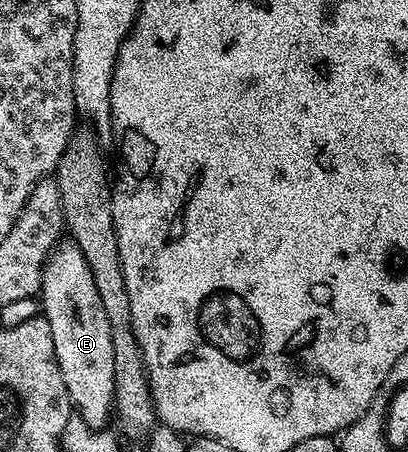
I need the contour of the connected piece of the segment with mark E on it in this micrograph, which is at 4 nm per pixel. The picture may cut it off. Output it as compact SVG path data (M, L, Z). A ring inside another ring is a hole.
M70 240L57 242L44 264L38 297L42 303L42 317L50 324L50 336L54 336L54 356L68 389L68 398L88 426L103 430L109 425L108 414L110 418L116 401L114 344L110 344L106 308L102 308L90 264L86 264L86 256L82 256L78 244Z

